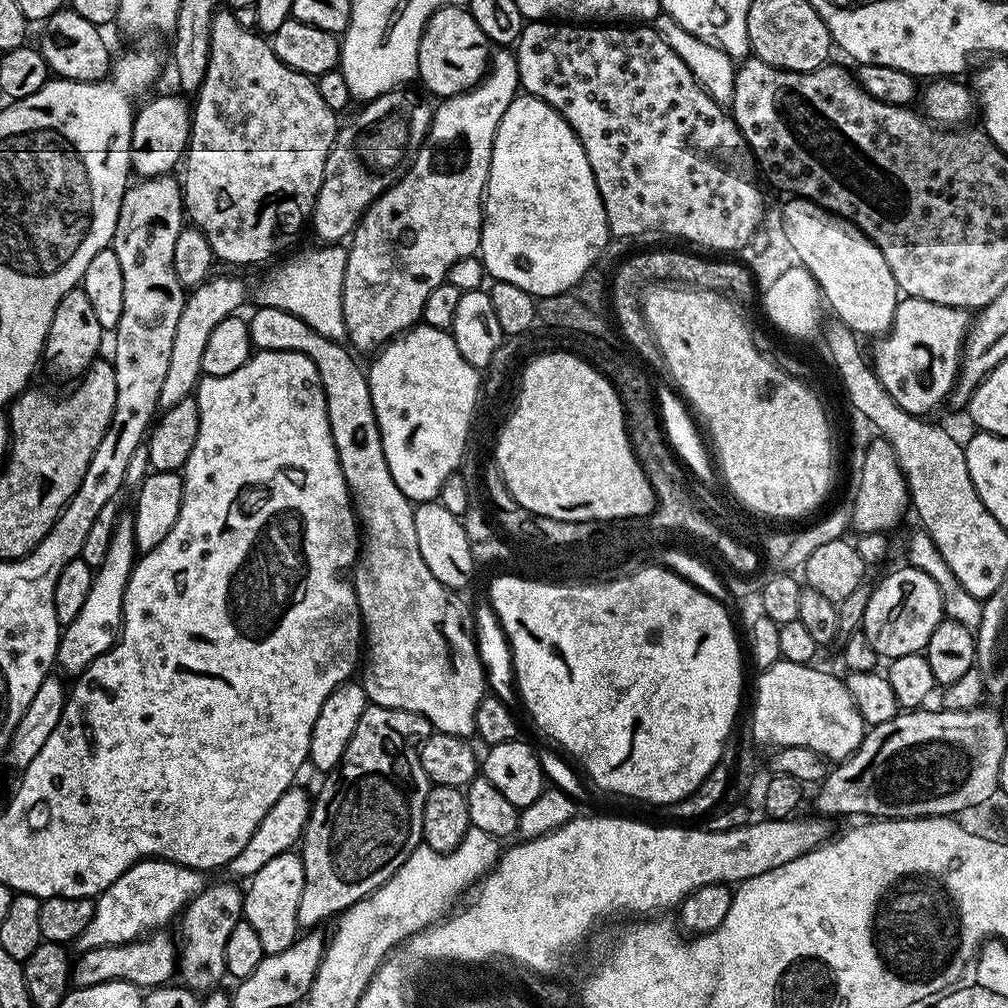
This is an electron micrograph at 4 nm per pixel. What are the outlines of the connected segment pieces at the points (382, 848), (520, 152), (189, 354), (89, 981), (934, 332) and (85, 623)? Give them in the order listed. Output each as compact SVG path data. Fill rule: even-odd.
M369 703L339 766L323 777L324 785L311 801L308 824L298 848L304 867L304 885L298 902L297 929L315 929L323 920L331 921L337 914L354 906L354 902L366 899L375 888L386 883L394 870L398 870L398 866L402 866L402 862L406 862L406 858L422 843L422 806L426 806L430 781L426 770L422 770L420 745L433 731L427 718L417 712Z
M518 94L510 102L506 114L502 114L502 122L498 122L492 147L478 253L485 273L493 281L514 282L514 286L522 286L522 290L537 298L568 294L601 259L609 243L606 210L582 142L566 118L545 100Z
M232 276L209 278L187 293L182 318L178 318L178 330L174 330L174 346L170 350L170 366L166 369L166 378L162 381L160 408L174 406L189 399L196 391L196 385L202 379L202 353L206 351L206 342L210 333L222 318L241 311L244 304L244 284Z
M151 931L128 944L98 946L79 953L70 966L70 984L72 988L98 986L102 982L130 982L141 990L151 990L164 986L178 972L178 944L166 934L167 931Z
M904 296L890 313L892 325L888 333L870 348L870 363L876 371L878 382L894 398L902 410L914 416L923 417L931 408L939 406L943 400L947 401L956 387L956 377L960 375L960 357L964 354L964 339L968 337L970 327L970 312L967 308L942 306L938 302L926 302L922 298Z
M124 514L117 519L116 529L110 538L110 550L106 550L106 558L95 569L90 594L86 594L86 602L82 610L78 610L78 618L70 622L60 633L60 645L56 651L56 664L59 671L79 674L90 666L102 654L106 654L120 639L124 623L124 595L128 579L132 573L132 565L137 559L136 541L132 539L132 518Z

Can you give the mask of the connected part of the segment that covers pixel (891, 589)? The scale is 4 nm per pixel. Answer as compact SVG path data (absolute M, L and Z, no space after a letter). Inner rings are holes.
M903 567L882 577L880 585L872 588L862 621L862 631L880 658L923 653L930 642L930 634L934 634L934 630L946 616L943 594L933 578L920 569Z

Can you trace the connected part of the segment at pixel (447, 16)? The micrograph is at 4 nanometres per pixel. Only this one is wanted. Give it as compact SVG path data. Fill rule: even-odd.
M467 7L439 8L426 22L418 46L419 83L424 83L436 98L457 96L473 88L488 72L490 42Z

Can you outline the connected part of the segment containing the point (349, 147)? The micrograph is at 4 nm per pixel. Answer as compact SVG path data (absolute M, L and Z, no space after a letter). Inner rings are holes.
M401 86L393 92L384 92L376 100L367 101L360 112L348 125L341 127L336 133L336 141L326 158L322 186L318 190L316 205L312 208L310 228L316 231L317 241L332 246L344 242L351 237L356 224L364 217L364 211L375 202L385 190L395 184L412 164L416 151L422 147L428 137L428 128L432 124L433 105L427 104L422 97L408 86Z

